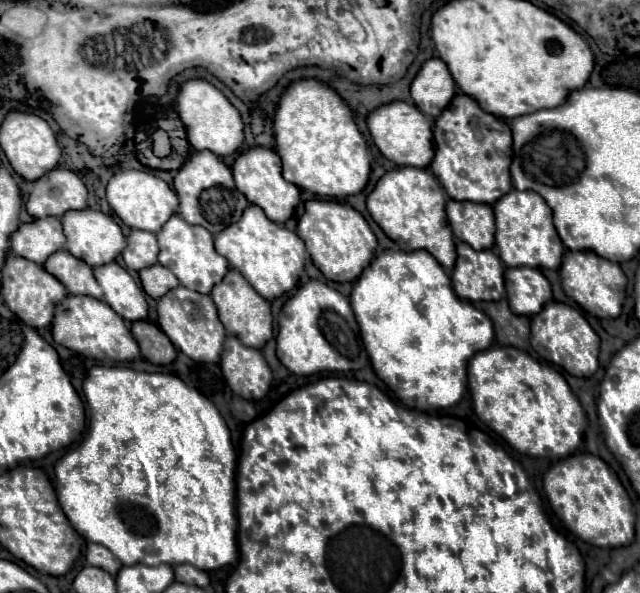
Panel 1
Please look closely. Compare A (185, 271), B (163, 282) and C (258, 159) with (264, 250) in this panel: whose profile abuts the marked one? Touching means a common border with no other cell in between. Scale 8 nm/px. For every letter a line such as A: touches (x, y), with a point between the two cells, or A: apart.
A: touches (220, 253)
B: apart
C: touches (266, 214)

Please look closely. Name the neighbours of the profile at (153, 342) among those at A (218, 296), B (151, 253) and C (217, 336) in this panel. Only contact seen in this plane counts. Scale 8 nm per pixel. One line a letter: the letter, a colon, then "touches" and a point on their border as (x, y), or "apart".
A: apart
B: apart
C: touches (167, 337)

